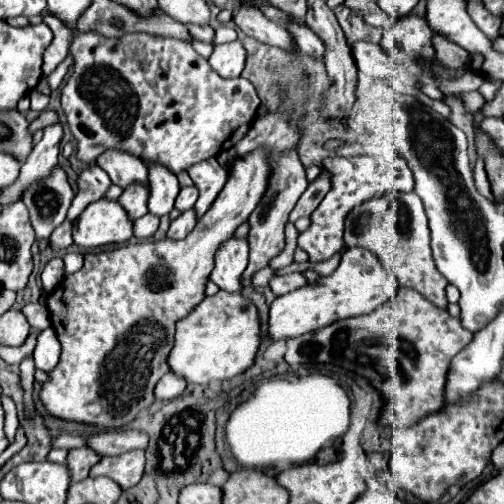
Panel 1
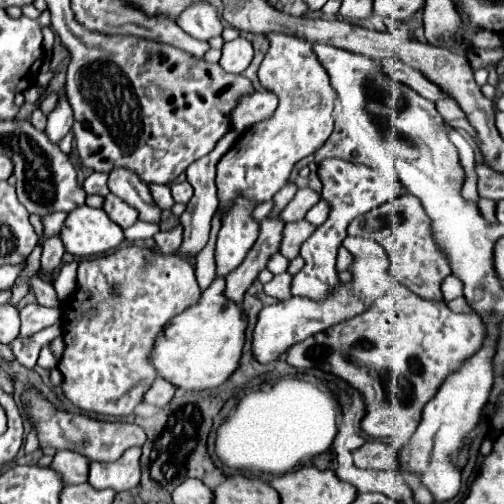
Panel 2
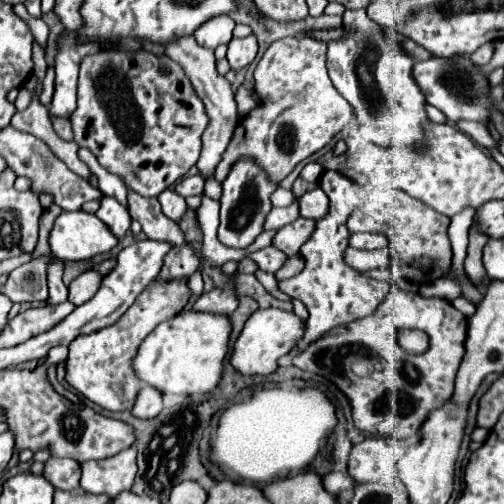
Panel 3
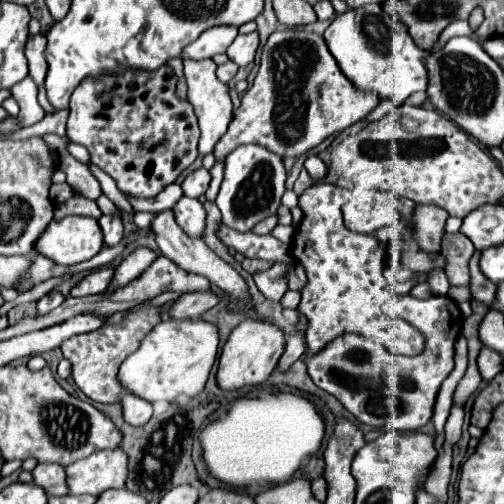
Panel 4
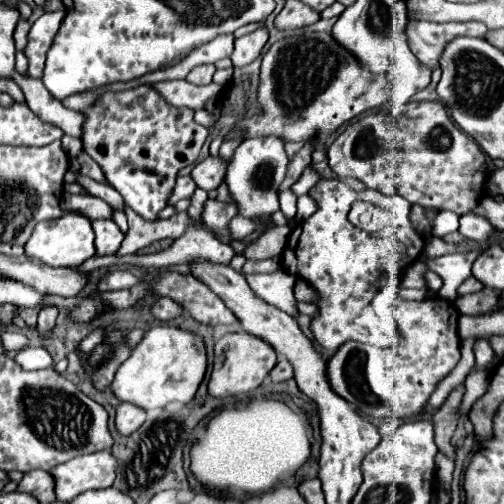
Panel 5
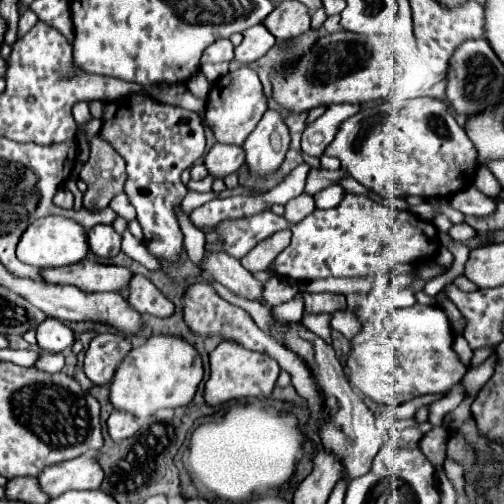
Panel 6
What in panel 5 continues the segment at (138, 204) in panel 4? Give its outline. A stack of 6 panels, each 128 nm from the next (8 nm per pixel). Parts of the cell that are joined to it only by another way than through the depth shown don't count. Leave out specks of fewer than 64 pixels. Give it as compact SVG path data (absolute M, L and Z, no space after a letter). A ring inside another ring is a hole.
M178 176L176 186L174 186L172 194L170 194L168 204L170 204L170 206L174 206L178 200L192 196L192 192L194 192L194 190L196 190L196 184L192 184L192 178L190 178L190 176Z

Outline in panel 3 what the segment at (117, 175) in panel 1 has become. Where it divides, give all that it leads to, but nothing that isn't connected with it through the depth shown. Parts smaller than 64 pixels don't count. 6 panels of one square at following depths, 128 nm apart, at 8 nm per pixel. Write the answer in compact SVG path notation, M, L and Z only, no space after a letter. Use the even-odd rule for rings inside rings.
M128 188L128 212L134 220L138 220L142 224L142 230L148 238L152 240L168 240L168 244L172 246L180 246L184 244L184 234L180 232L178 224L174 220L168 220L168 216L164 216L160 202L156 198L144 198L138 196L136 192L132 192Z

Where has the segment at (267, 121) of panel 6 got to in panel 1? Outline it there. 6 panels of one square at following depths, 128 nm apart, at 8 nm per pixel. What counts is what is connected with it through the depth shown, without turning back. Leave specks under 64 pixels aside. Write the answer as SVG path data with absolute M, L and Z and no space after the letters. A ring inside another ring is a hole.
M228 240L216 252L216 266L210 274L210 280L226 292L240 292L242 286L242 274L248 264L248 242L246 240Z

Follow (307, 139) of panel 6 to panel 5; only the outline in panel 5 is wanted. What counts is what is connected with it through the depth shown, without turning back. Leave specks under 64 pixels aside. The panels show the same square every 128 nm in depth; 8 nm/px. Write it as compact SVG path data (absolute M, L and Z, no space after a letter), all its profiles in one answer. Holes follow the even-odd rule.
M306 168L304 174L302 174L302 178L300 178L290 190L292 190L296 196L302 196L302 194L306 194L306 192L308 192L320 178L322 178L322 176L320 176L318 172L314 172L312 168Z

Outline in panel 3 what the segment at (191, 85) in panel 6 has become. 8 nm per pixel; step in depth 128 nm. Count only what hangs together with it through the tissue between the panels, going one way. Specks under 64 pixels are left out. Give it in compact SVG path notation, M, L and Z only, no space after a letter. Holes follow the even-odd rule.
M182 36L180 40L174 40L174 42L168 42L164 46L164 54L168 58L172 58L174 62L178 62L186 76L190 78L194 90L198 92L198 96L202 96L202 102L206 106L206 112L210 116L210 124L204 132L204 146L202 146L202 154L196 162L198 166L198 174L208 180L212 174L214 174L214 168L218 166L232 134L234 134L234 128L238 126L238 116L236 116L236 102L234 102L234 92L230 88L230 82L220 76L216 72L216 66L214 66L214 50L212 48L204 48L204 46L198 46L194 36Z

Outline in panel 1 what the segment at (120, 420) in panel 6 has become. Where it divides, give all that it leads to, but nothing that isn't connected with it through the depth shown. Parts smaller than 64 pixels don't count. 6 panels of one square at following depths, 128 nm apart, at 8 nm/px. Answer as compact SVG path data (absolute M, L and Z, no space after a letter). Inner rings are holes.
M166 372L166 374L160 378L154 394L156 394L156 398L160 398L160 400L172 400L172 398L176 398L176 396L180 396L180 394L184 392L186 384L188 384L188 382L186 382L182 376L178 376L178 374L174 374L174 372Z

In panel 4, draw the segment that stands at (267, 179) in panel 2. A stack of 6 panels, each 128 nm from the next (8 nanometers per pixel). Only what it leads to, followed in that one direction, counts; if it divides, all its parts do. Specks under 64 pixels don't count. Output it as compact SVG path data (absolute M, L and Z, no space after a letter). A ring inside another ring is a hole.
M280 30L264 44L254 84L234 112L228 132L216 144L214 158L224 160L242 144L264 146L282 160L298 158L322 144L328 136L360 122L376 104L376 96L356 92L356 88L340 76L340 68L336 68L336 60L328 52L322 36L304 30Z

